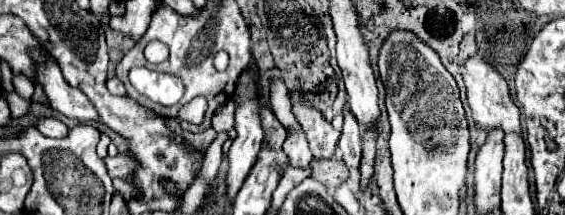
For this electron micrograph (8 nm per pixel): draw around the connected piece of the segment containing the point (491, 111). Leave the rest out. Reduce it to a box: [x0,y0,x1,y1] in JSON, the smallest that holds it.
[461,57,521,133]

